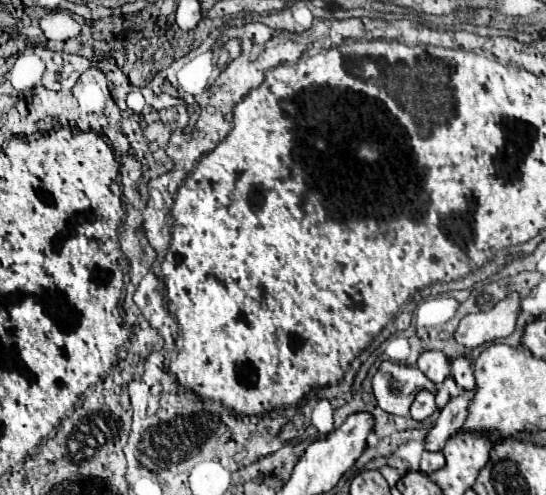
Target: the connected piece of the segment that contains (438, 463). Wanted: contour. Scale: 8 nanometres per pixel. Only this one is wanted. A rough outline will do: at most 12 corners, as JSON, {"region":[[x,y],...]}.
{"region":[[422,451],[420,469],[434,473],[442,469],[444,455],[440,451]]}

